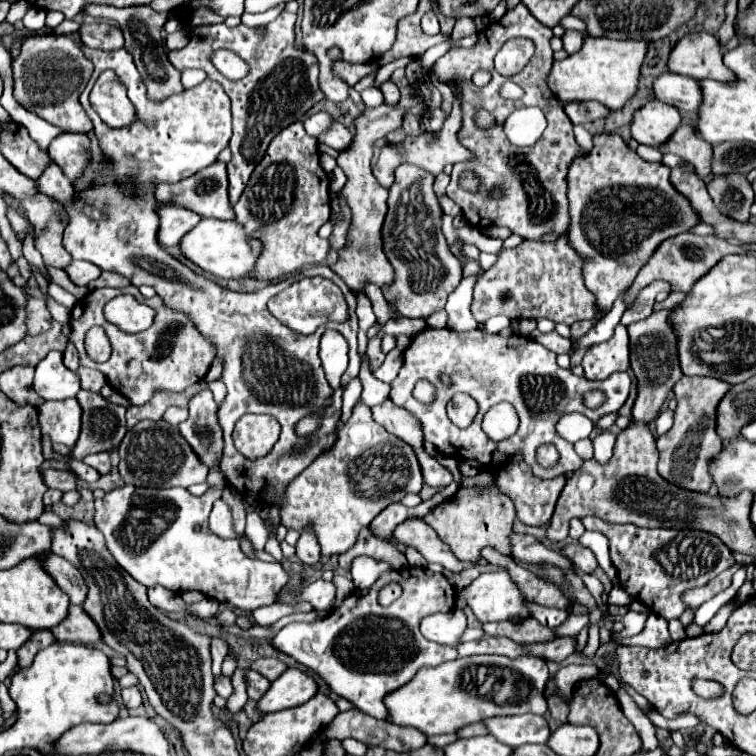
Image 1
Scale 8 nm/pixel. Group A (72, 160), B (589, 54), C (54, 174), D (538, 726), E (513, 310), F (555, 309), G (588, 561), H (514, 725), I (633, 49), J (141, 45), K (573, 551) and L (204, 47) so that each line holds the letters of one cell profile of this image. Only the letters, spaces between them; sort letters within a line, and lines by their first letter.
A
B I
C
D H
E F
G K
J
L

